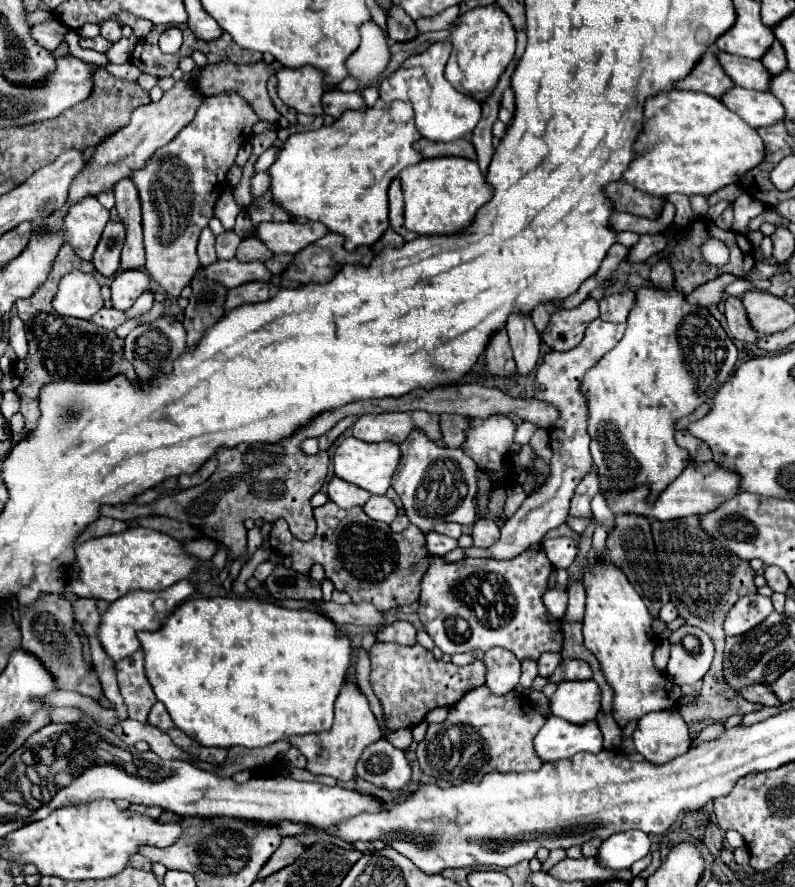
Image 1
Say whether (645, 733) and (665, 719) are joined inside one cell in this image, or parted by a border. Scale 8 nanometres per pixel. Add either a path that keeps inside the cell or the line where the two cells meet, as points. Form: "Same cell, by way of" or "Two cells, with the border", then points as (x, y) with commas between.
Same cell, by way of (654, 733)

